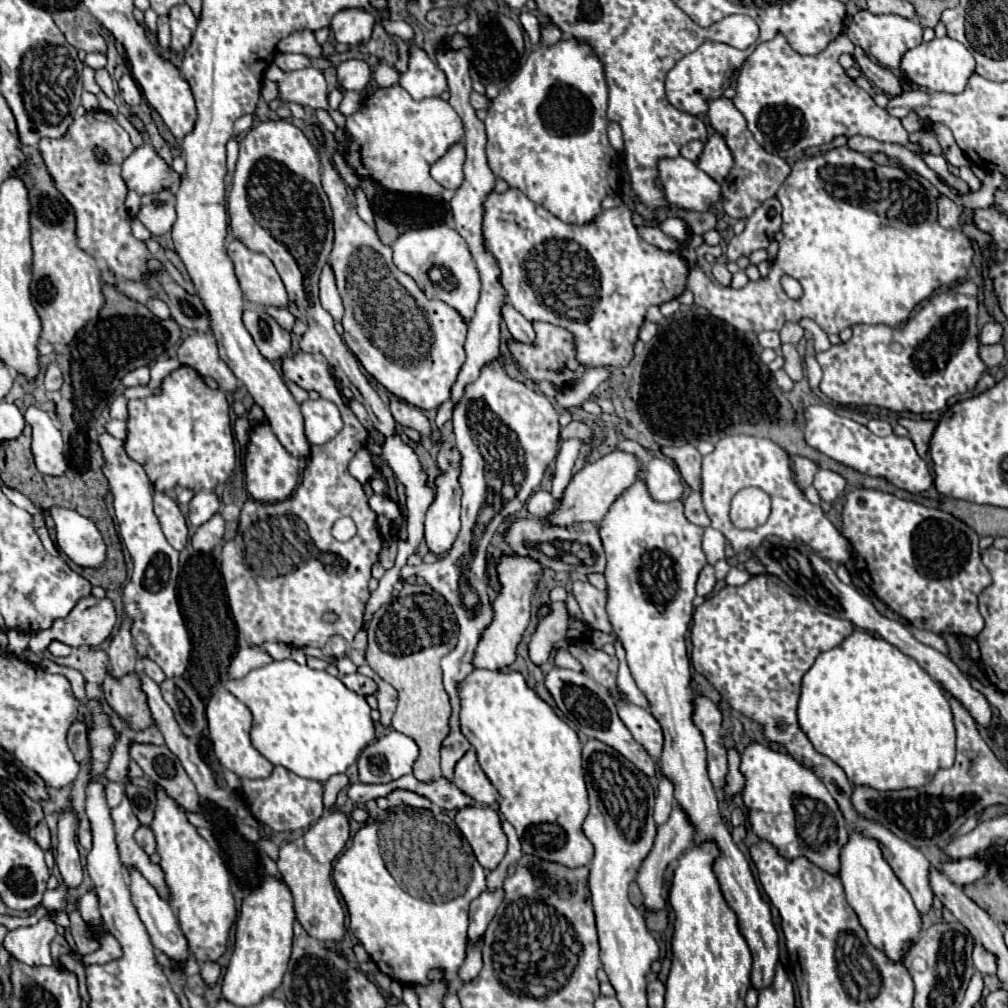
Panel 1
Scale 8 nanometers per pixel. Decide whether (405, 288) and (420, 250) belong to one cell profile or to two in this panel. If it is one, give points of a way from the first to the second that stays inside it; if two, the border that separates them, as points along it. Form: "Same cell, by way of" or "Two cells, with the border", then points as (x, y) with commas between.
Two cells, with the border (395, 264), (401, 272), (408, 274), (415, 280), (425, 296), (428, 296), (430, 299), (441, 300), (447, 306), (454, 308), (455, 311)

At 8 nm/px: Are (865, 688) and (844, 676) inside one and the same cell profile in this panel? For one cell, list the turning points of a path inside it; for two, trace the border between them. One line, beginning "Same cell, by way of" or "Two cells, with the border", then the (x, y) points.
Same cell, by way of (845, 691)

